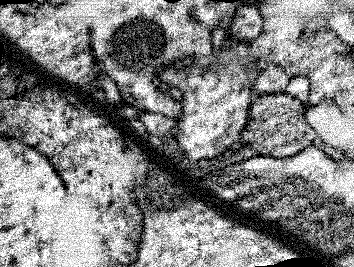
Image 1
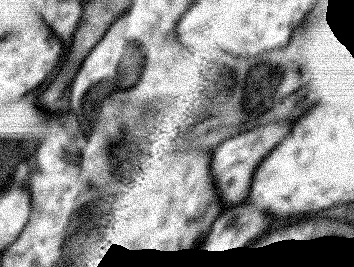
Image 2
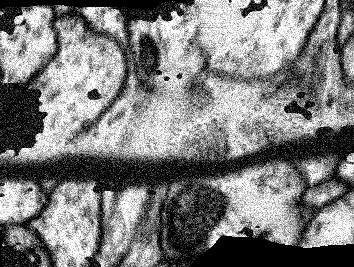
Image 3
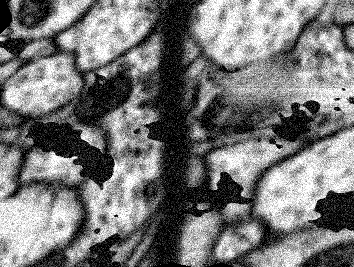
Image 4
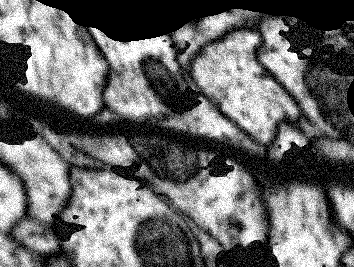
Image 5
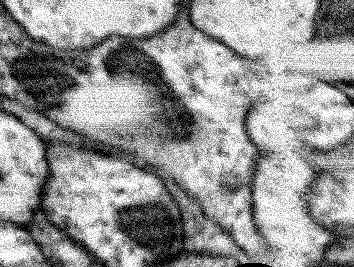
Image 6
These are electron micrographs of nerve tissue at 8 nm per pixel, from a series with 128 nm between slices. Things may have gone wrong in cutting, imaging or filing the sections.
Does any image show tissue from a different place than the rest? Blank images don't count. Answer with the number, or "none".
1

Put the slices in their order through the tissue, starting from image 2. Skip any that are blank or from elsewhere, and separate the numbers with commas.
2, 4, 5, 3, 6

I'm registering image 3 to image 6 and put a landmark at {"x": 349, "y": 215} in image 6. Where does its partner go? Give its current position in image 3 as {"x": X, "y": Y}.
{"x": 22, "y": 205}

